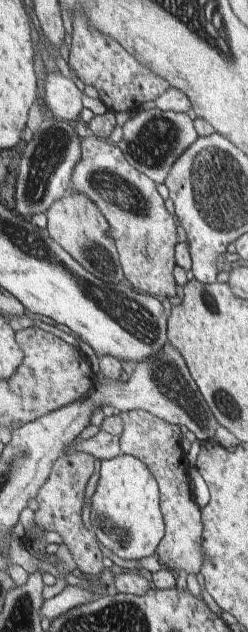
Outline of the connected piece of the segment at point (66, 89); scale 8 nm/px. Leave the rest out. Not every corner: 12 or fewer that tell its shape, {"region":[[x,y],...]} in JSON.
{"region":[[45,72],[43,97],[55,118],[74,123],[83,91],[71,78]]}

